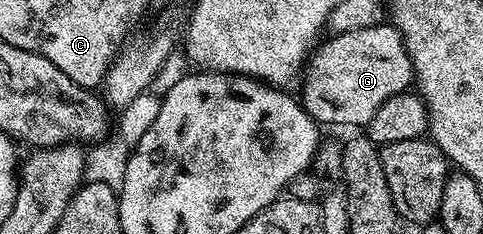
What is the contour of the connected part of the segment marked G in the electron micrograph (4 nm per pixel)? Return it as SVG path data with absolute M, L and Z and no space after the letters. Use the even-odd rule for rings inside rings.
M390 22L331 35L326 39L311 52L301 72L301 102L316 123L340 123L343 127L366 128L367 123L373 121L373 113L377 113L385 101L394 95L404 94L412 86L409 53L401 33Z

